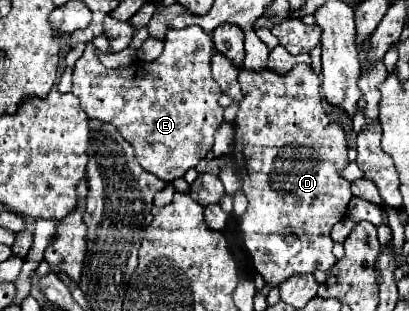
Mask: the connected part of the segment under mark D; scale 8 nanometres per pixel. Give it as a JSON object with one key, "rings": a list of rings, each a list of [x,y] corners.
{"rings":[[[298,64],[284,76],[268,68],[240,70],[238,82],[244,100],[240,102],[234,122],[236,144],[232,150],[232,162],[240,172],[242,190],[248,198],[248,208],[242,216],[240,228],[254,268],[270,288],[278,288],[292,274],[312,274],[316,270],[328,272],[336,264],[330,230],[336,222],[346,218],[352,192],[350,182],[340,176],[340,170],[348,164],[346,134],[340,124],[332,124],[330,116],[324,112],[320,78],[310,66]]]}

